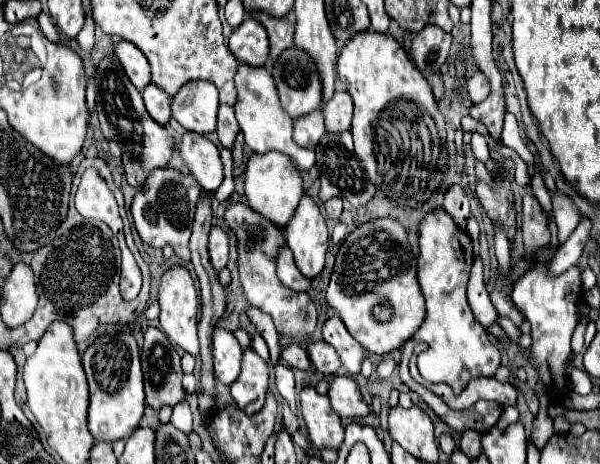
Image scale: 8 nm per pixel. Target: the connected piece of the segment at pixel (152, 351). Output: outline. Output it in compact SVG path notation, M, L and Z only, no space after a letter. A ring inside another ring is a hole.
M149 328L145 332L145 342L141 350L141 362L143 362L143 374L145 374L145 404L153 410L161 410L163 406L177 406L185 400L185 390L181 386L181 364L179 354L169 342L169 338L159 328Z

